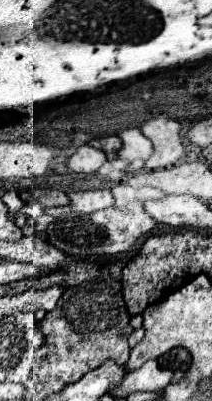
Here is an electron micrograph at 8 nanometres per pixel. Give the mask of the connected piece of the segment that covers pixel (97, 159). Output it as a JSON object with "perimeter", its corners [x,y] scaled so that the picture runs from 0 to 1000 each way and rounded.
{"perimeter":[[[392,362],[363,372],[344,392],[325,392],[325,421],[382,436],[429,436],[448,431],[486,406],[495,406],[495,382],[476,372],[448,372],[429,362]]]}

